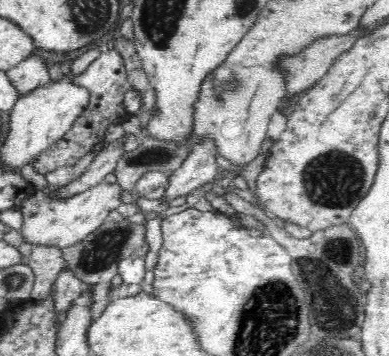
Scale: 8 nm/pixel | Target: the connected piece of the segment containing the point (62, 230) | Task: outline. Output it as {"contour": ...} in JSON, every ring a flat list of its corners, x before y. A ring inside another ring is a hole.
{"contour":[[103,181,96,186,84,189,66,198,55,198,34,191,18,209,22,215,22,222,17,230,21,239,33,247,58,247,63,249,81,241,87,234,98,229,101,222,113,209,122,203,123,189,116,183]]}

